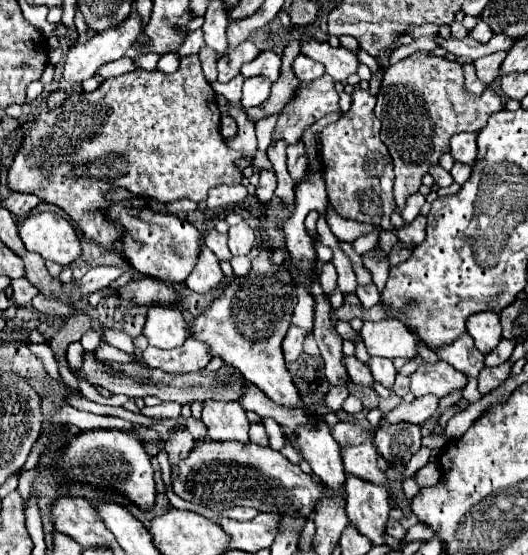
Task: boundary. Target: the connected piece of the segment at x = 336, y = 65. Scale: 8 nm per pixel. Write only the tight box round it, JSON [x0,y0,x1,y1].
[301,40,359,82]

